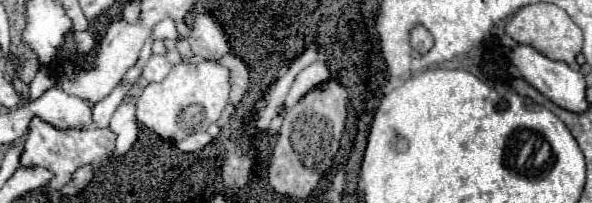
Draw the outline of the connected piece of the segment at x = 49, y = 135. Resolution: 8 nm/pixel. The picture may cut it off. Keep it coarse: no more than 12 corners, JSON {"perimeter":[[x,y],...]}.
{"perimeter":[[29,122],[21,166],[55,172],[51,186],[113,150],[109,128]]}

